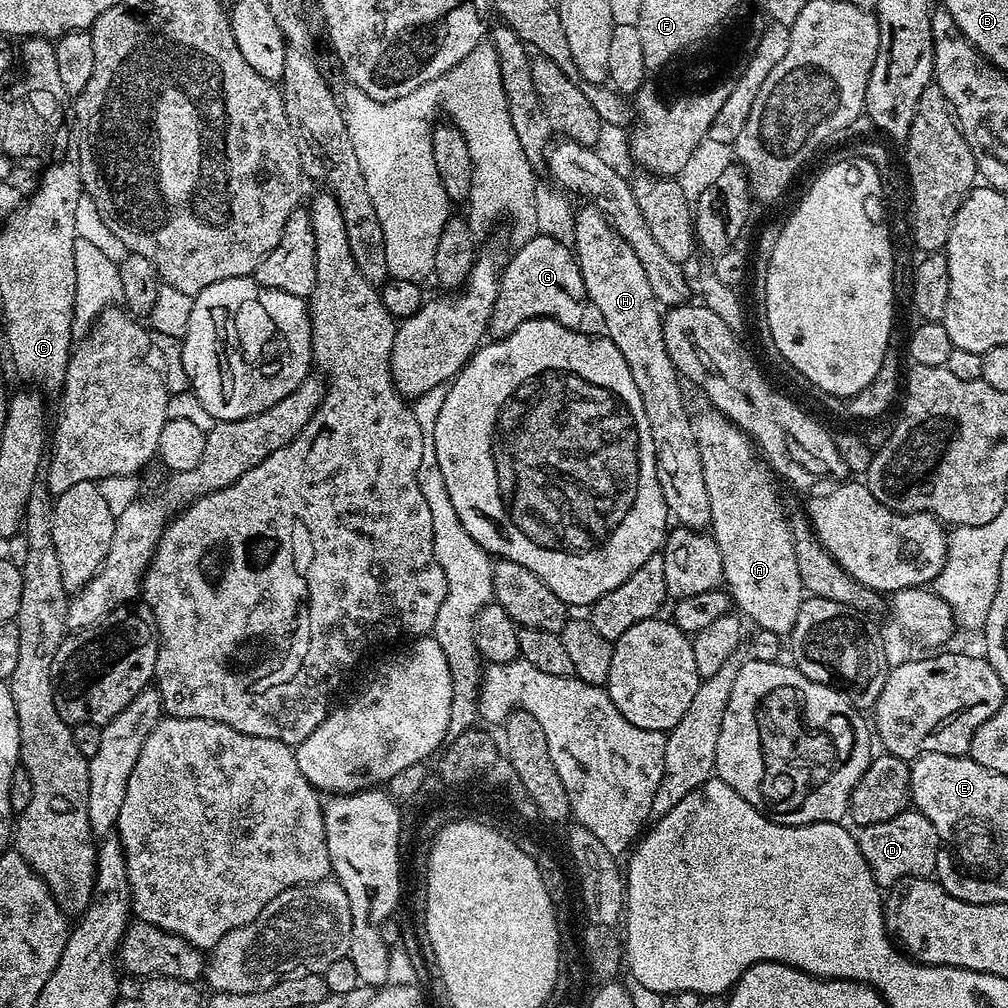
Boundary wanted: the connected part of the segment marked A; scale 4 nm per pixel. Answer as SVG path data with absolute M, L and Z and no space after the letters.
M705 408L705 412L695 413L694 416L696 441L702 454L702 478L706 478L706 490L710 497L710 535L716 541L718 554L722 554L726 591L731 603L735 607L737 604L741 608L739 611L745 617L748 615L756 628L774 630L781 634L791 633L806 593L802 574L798 574L798 558L792 541L790 520L787 515L784 517L784 508L776 493L777 481L746 433L736 424L731 424L715 408Z

